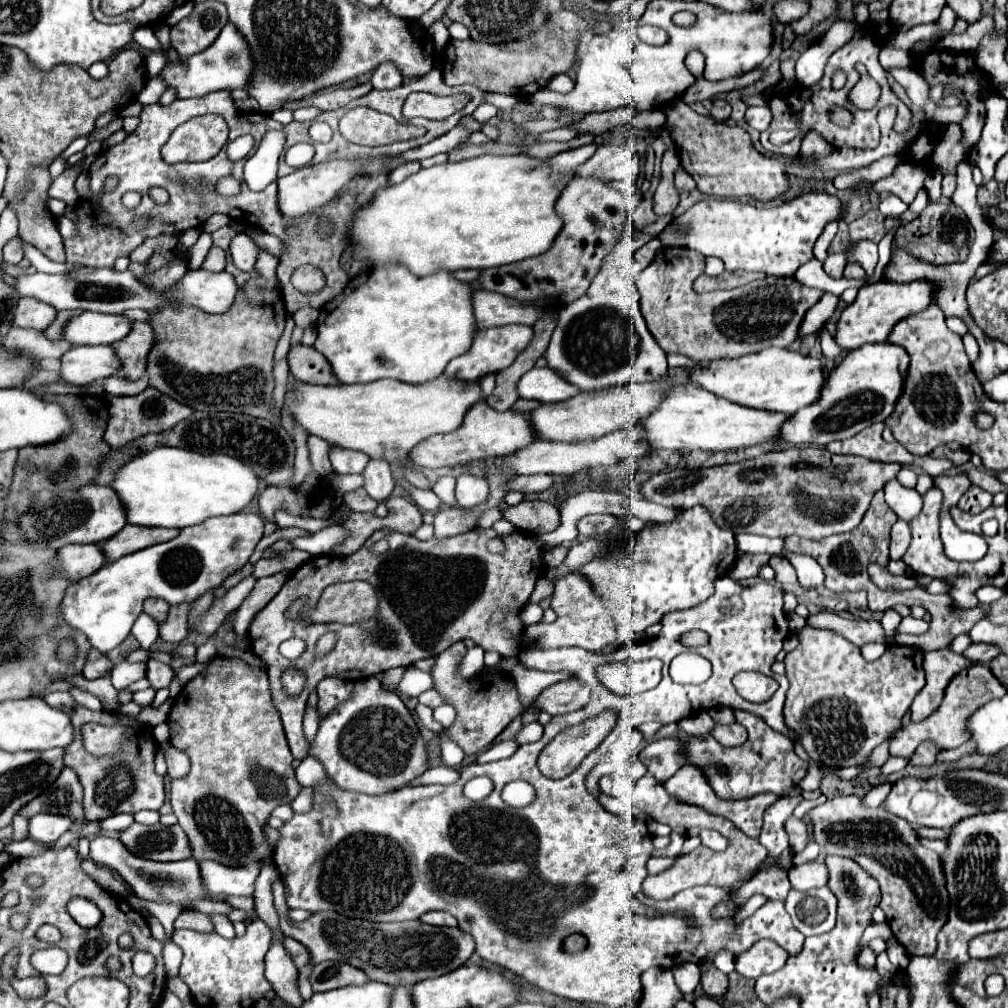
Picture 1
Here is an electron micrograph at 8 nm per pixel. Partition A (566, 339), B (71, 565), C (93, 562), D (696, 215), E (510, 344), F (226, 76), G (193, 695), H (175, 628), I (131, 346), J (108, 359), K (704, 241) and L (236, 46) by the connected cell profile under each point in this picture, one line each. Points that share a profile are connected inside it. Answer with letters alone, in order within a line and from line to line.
A
B C
D K
E
F L
G
H
I
J

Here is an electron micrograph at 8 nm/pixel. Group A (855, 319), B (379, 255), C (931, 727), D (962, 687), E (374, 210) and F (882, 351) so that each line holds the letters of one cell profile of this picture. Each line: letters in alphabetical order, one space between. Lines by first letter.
A
B E
C D
F

